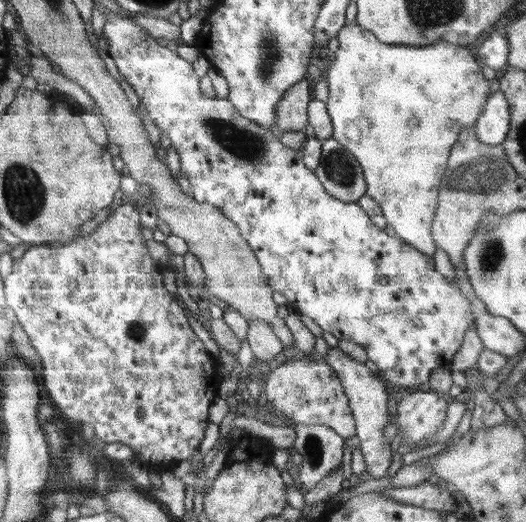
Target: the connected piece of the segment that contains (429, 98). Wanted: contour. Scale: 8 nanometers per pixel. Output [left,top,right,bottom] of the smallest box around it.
[325,23,490,257]

